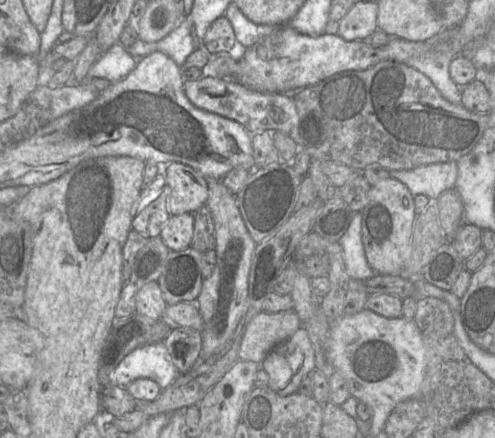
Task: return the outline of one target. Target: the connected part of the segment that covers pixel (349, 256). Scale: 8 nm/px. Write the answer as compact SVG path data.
M354 212L347 231L340 238L347 273L350 278L367 280L373 278L374 270L370 267L362 241L362 213Z

